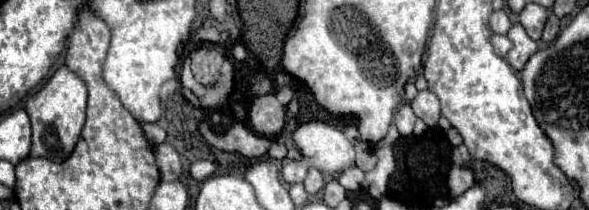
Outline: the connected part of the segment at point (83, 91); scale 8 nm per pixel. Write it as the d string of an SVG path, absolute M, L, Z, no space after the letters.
M61 66L37 94L29 96L25 104L33 128L33 144L29 156L47 158L53 162L65 162L75 150L75 144L83 130L85 106L87 106L87 88L83 80L79 80L79 76L69 72L67 66Z

